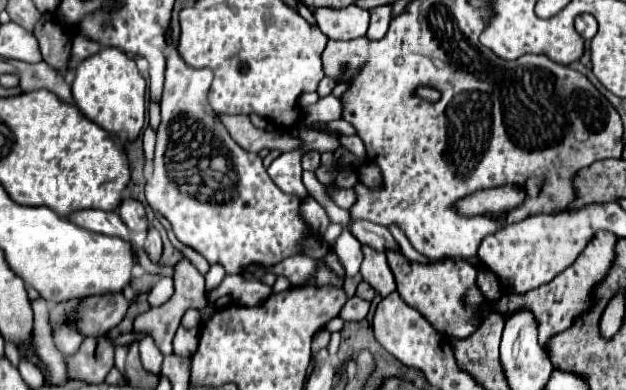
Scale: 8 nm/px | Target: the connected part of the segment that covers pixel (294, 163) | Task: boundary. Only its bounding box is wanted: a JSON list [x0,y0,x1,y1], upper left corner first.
[268,152,308,196]

